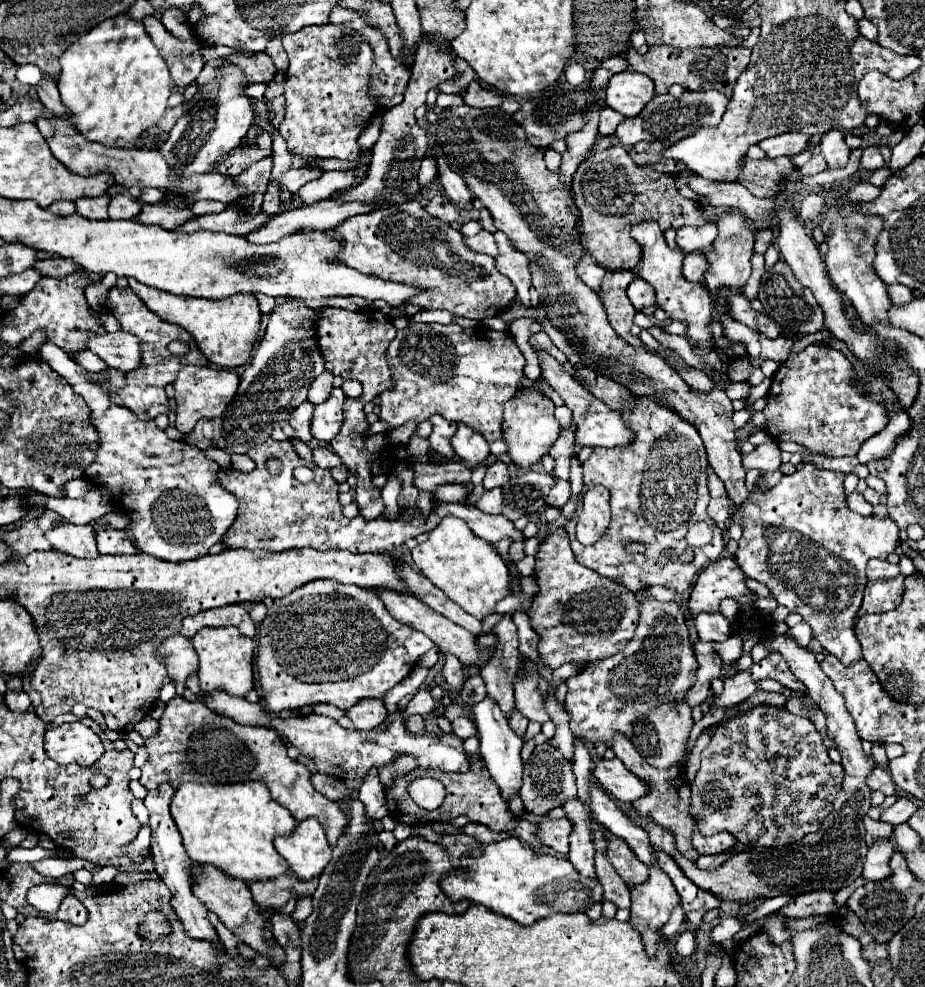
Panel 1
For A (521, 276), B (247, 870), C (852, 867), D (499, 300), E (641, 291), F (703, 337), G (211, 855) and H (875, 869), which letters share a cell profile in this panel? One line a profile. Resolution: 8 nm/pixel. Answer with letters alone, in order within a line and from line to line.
A
B G
C
D
E
F
H

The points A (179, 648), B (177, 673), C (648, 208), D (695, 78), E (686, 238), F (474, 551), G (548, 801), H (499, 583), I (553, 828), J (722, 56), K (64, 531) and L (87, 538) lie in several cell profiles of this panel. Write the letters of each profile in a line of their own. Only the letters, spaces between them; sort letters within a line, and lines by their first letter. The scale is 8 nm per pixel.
A B
C
D J
E
F H
G
I
K L

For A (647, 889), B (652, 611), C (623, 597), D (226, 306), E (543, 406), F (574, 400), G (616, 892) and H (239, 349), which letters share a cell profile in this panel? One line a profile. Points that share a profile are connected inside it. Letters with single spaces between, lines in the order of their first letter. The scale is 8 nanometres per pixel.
A
B
C
D H
E
F
G

